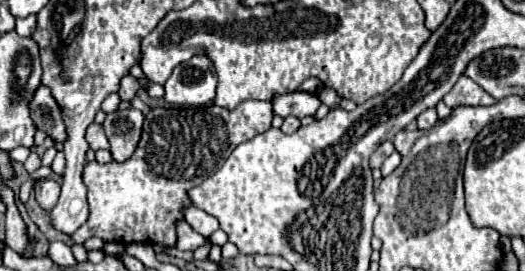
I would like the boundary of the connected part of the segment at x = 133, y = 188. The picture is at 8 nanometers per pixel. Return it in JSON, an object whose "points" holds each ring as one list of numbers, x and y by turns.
{"points":[[245,101,239,103,233,111,219,107,219,105,205,105,205,107,155,107,145,115,141,141,137,151,125,163,109,161,97,163,91,161,85,165,83,183,87,185,87,201,89,201,89,217,87,221,71,235,73,243,83,245,89,237,99,237,107,243,163,243,165,247,175,247,175,219,181,217,181,207,187,203,187,179,189,187,197,185,199,179,213,175,225,159,233,153,233,149,253,139,255,135,267,131,271,127,273,111,271,101]]}

